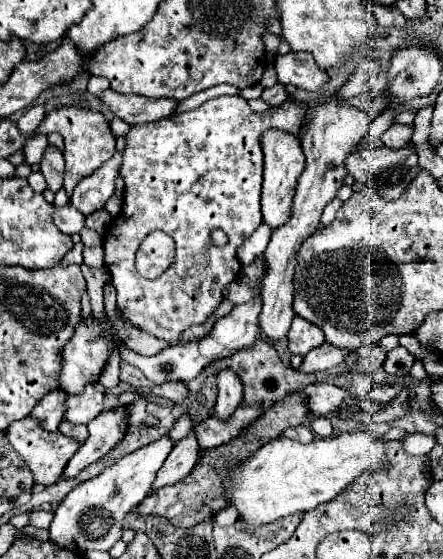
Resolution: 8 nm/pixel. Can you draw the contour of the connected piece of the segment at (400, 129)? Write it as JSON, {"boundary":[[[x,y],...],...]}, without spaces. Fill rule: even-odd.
{"boundary":[[[393,124],[383,136],[381,136],[381,142],[383,146],[387,148],[405,148],[409,142],[411,142],[411,126],[405,126],[405,124]]]}

